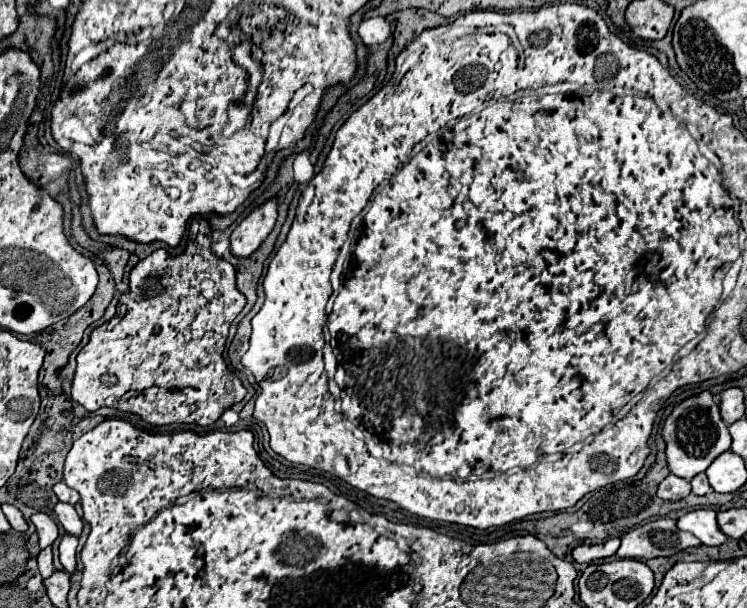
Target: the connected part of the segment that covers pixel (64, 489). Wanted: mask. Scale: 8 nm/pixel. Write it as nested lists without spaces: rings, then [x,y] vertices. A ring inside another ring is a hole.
[[[56,483],[54,487],[52,487],[52,491],[56,493],[56,497],[62,501],[62,503],[70,503],[70,505],[74,505],[74,503],[78,503],[78,493],[74,491],[74,489],[70,489],[68,485],[64,485],[64,483]]]

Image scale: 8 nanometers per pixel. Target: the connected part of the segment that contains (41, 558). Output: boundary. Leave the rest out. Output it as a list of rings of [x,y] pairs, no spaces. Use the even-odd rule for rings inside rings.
[[[50,547],[42,549],[42,551],[38,553],[36,559],[38,559],[38,571],[40,571],[40,575],[42,575],[42,577],[50,577],[52,571],[54,571],[54,565],[52,565],[52,551],[50,551]]]

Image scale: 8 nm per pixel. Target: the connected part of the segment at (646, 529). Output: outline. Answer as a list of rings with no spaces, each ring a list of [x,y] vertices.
[[[654,519],[646,521],[632,531],[620,535],[620,547],[616,557],[624,559],[654,559],[654,557],[670,557],[682,553],[686,547],[696,547],[700,541],[692,533],[684,533],[676,529],[674,519]]]

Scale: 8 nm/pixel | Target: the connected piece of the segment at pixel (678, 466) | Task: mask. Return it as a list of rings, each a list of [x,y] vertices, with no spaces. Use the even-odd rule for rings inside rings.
[[[710,391],[690,395],[680,403],[676,403],[672,413],[664,419],[662,439],[666,441],[666,463],[670,473],[684,479],[692,479],[694,475],[706,471],[710,461],[714,461],[714,457],[730,449],[728,425],[722,421],[720,409],[714,403]]]

